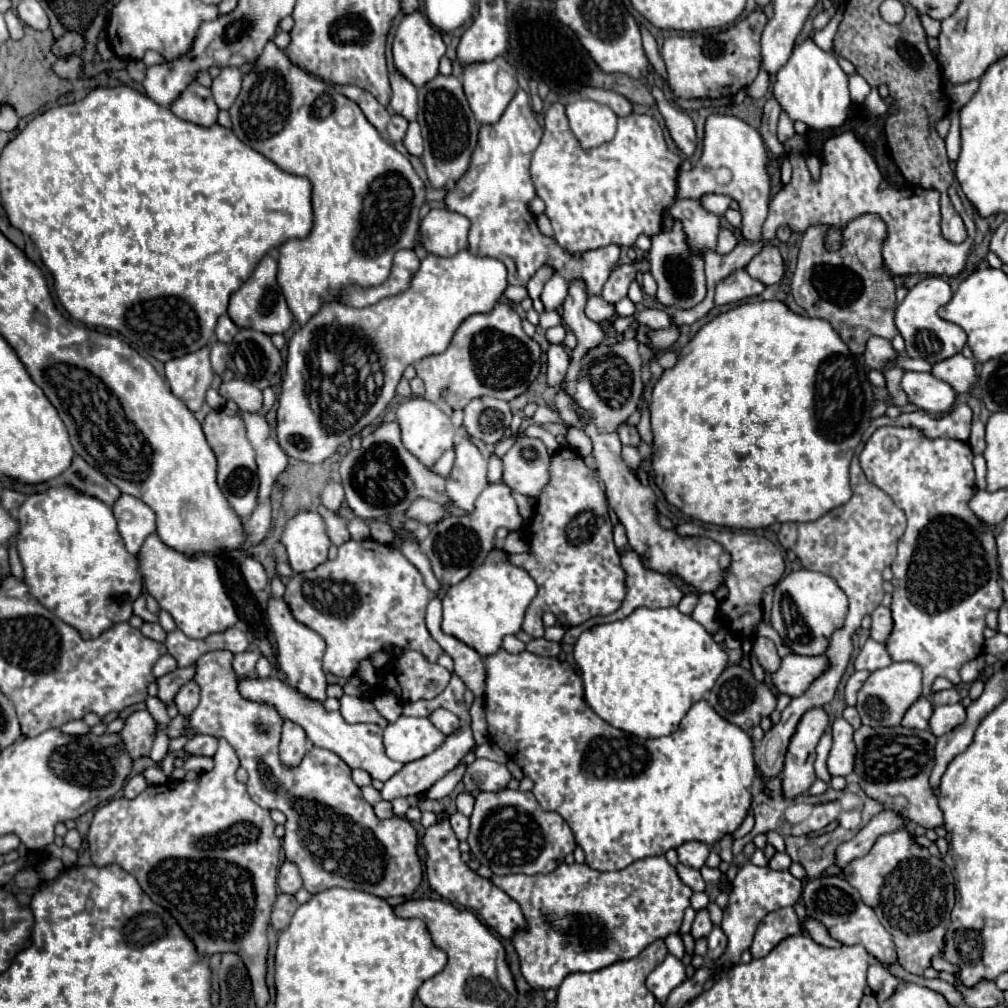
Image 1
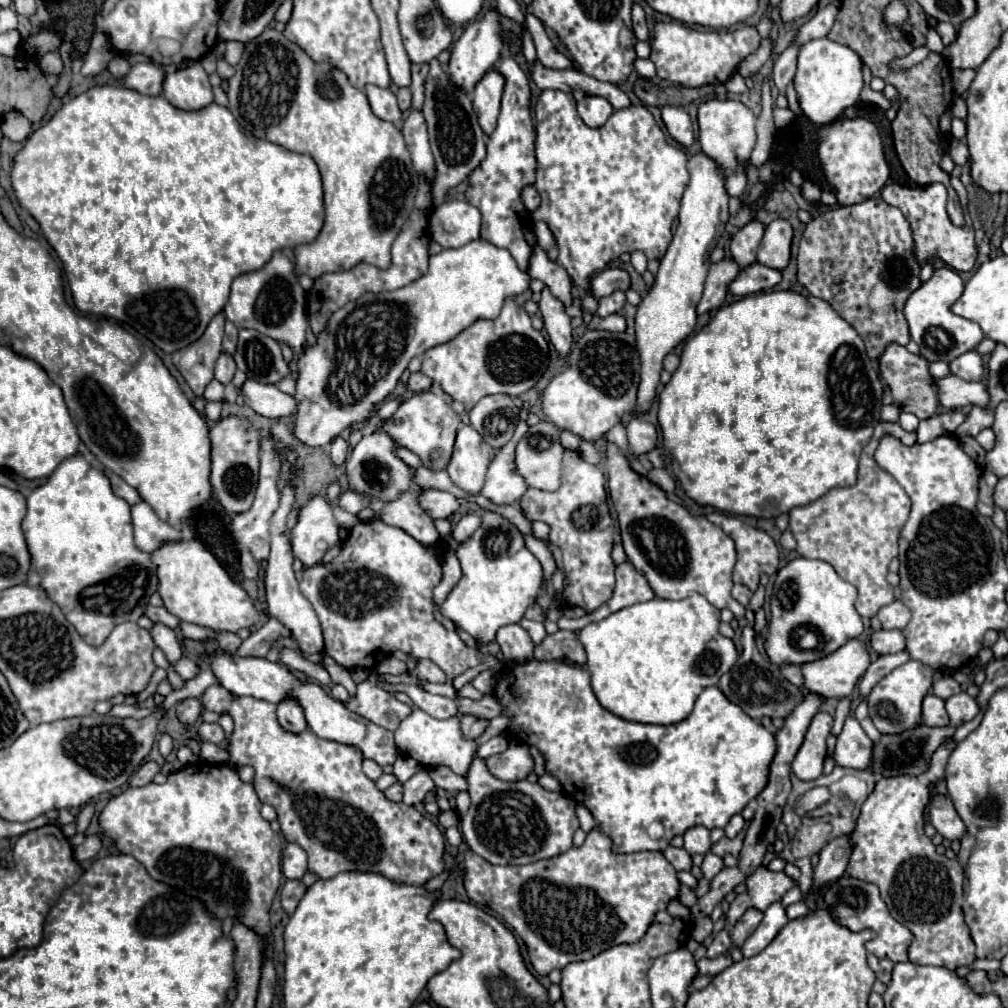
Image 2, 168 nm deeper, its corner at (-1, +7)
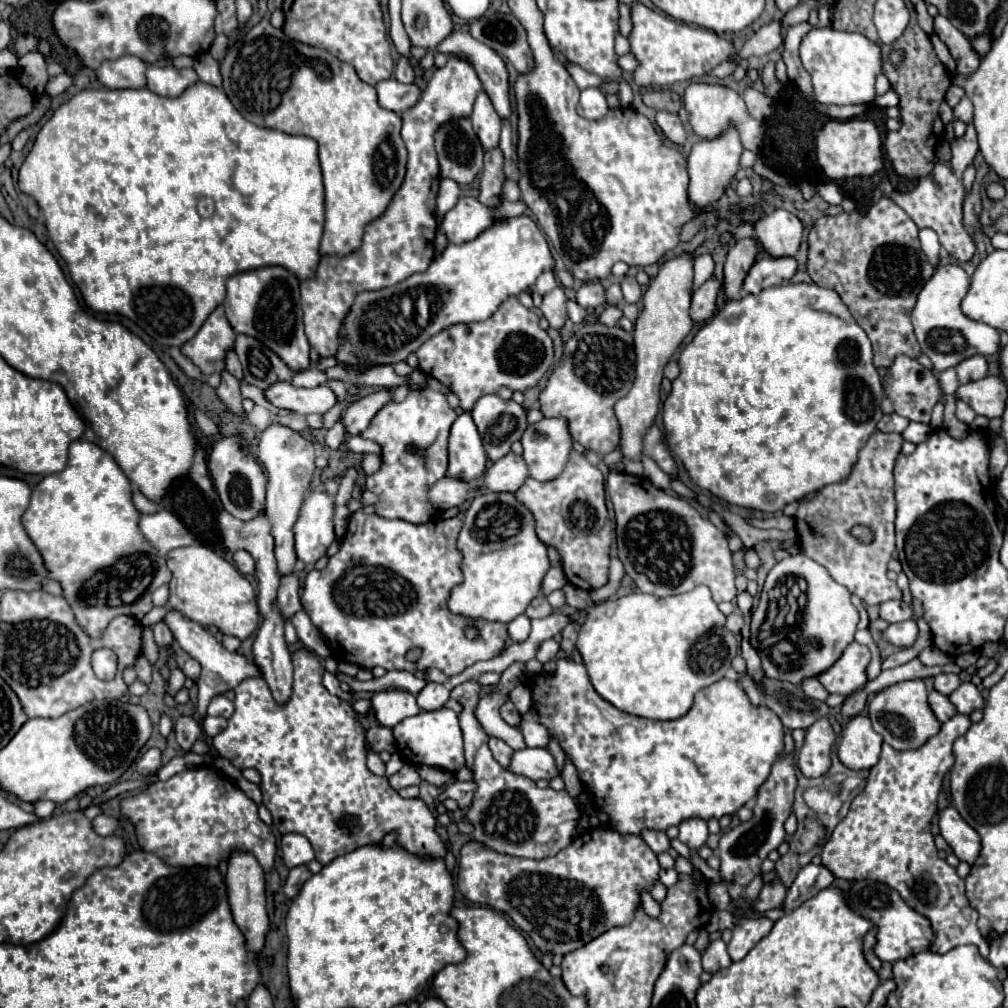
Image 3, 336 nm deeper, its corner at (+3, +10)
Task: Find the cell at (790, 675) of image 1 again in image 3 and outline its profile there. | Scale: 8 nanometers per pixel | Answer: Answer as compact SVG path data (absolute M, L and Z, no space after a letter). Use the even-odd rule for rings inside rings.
M852 641L844 649L842 657L830 669L822 671L816 679L824 685L824 689L828 693L852 695L854 691L858 691L866 685L868 663L870 663L870 649L866 645Z

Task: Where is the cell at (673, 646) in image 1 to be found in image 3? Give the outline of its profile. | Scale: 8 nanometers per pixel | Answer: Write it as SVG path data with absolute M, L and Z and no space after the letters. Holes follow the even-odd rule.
M704 585L664 599L636 591L616 601L592 605L578 631L576 647L584 659L588 677L602 699L630 715L662 721L678 719L692 707L696 691L722 679L732 667L732 659L738 655L738 641L724 627L724 621L726 617L718 611L710 597L710 589Z

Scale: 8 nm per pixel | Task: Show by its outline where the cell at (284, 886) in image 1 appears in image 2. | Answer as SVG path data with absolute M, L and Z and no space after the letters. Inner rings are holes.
M288 844L282 852L282 872L288 880L300 880L308 870L308 856L298 844Z

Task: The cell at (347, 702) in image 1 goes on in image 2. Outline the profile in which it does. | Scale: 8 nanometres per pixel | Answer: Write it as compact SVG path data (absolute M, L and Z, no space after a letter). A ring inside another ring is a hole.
M364 680L358 684L358 694L356 698L346 702L346 708L386 730L396 730L398 724L408 714L412 714L412 706L398 702L372 680Z

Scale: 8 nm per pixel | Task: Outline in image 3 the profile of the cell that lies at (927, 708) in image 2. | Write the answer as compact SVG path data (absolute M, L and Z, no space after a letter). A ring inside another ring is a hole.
M930 691L928 705L930 705L930 709L934 711L934 715L936 715L936 719L940 723L944 723L944 721L948 721L948 719L952 719L956 715L956 707L948 701L946 695L942 695L938 691Z

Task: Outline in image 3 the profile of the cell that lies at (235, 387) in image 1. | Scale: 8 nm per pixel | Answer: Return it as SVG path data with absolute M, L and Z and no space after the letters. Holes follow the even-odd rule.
M276 381L276 385L270 385L264 391L264 395L274 407L288 409L298 415L326 413L336 403L336 395L326 385L318 385L314 389L298 389L286 381Z

